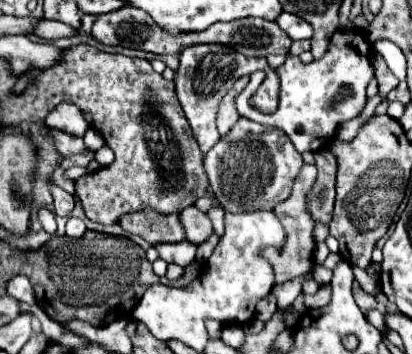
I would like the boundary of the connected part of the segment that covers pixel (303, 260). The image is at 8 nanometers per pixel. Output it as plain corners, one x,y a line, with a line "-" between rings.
305,163
301,167
301,173
297,175
297,181
293,183
293,193
289,195
289,199
281,201
275,205
275,215
277,219
281,221
281,225
285,227
285,233
287,233
287,239
285,239
285,245
281,249
265,249
265,257
271,261
273,269
275,269
275,283
285,283
297,275
303,275
305,271
309,271
311,267
311,257
313,257
313,239
311,239
311,231
313,231
313,219
311,215
307,213
307,207
305,207
305,197
307,197
307,191
311,189
313,181
317,177
317,169
315,165
309,165

